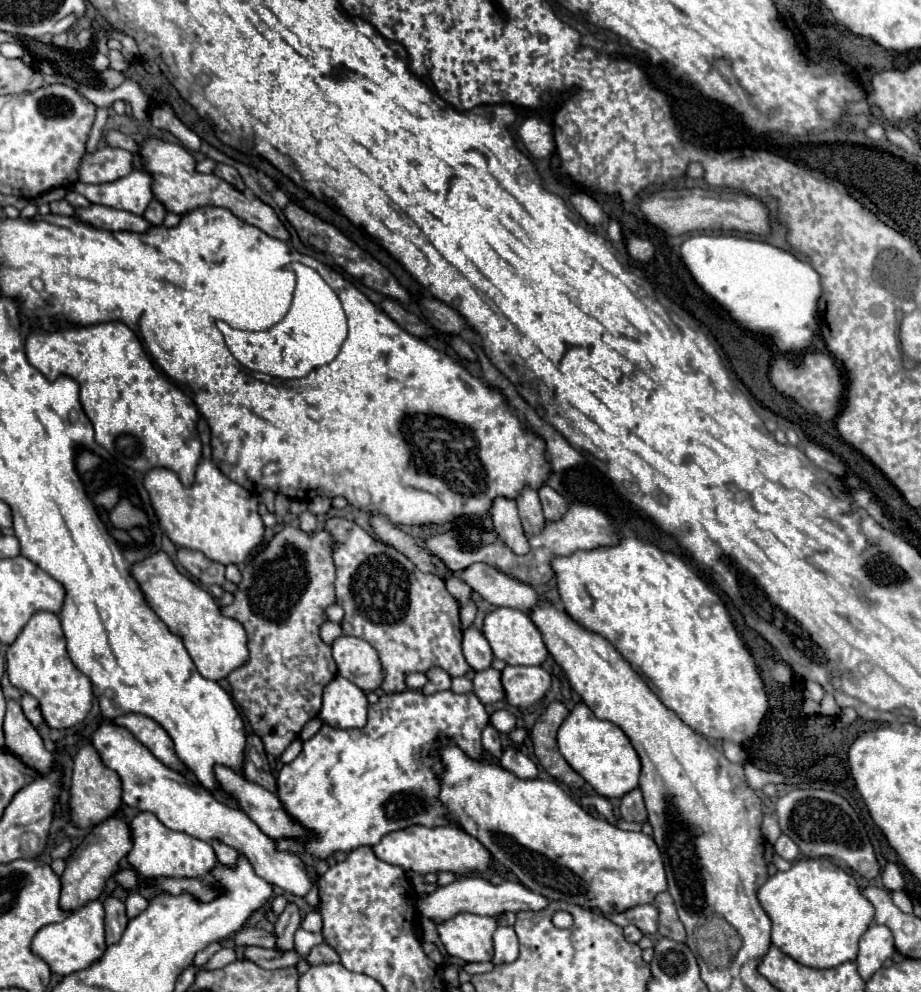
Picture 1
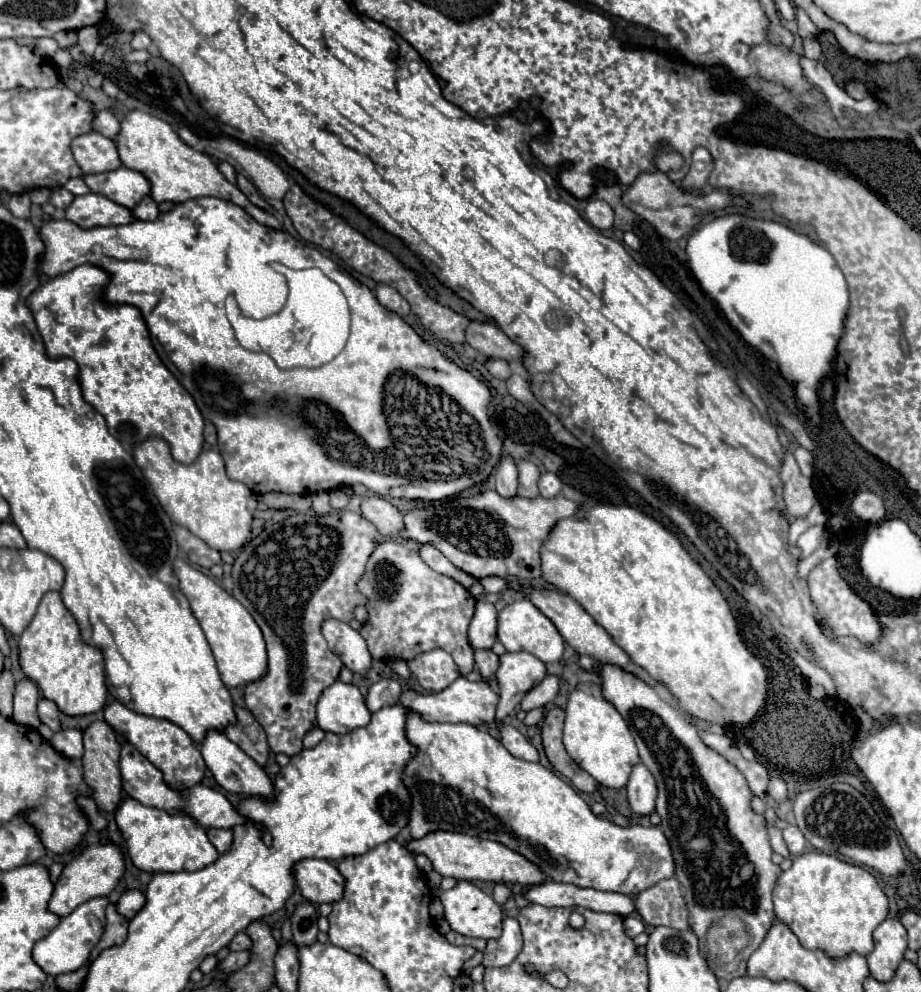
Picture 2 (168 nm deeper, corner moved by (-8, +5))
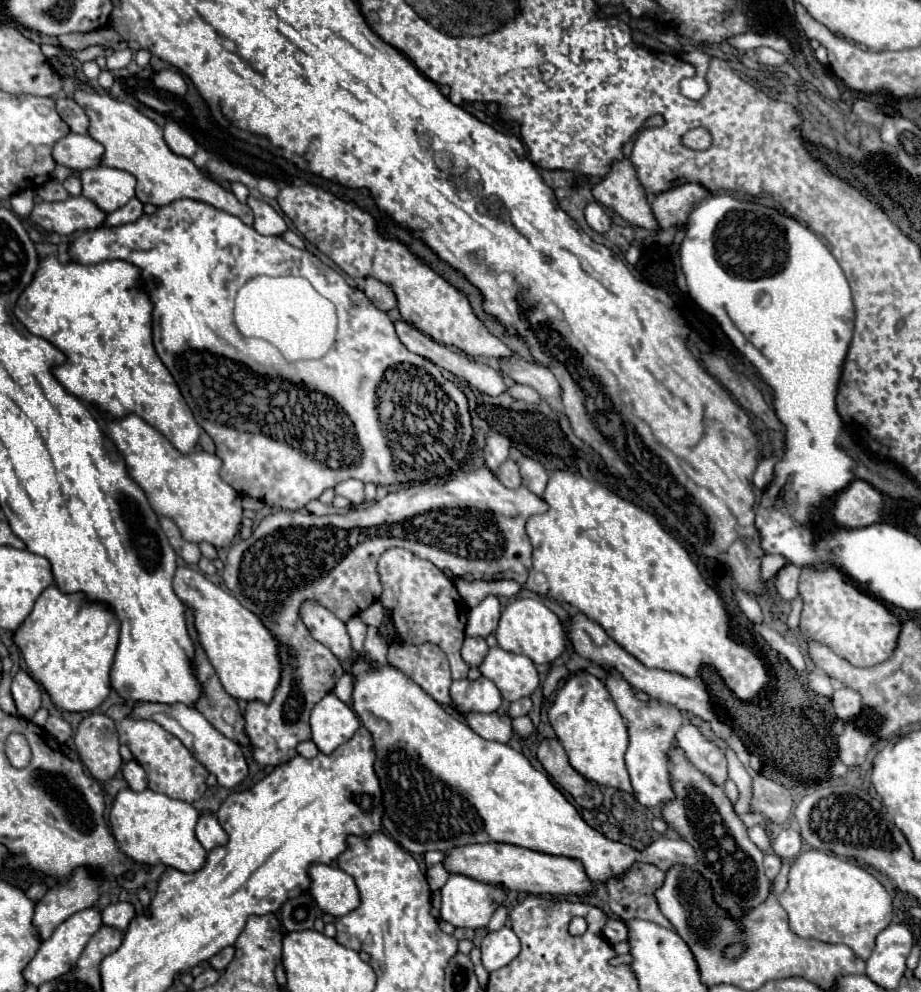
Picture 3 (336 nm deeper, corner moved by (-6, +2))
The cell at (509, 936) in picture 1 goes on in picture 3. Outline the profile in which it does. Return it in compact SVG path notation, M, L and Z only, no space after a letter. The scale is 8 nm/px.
M502 926L496 932L488 932L482 940L482 964L488 972L494 972L510 964L520 954L520 940L510 926Z

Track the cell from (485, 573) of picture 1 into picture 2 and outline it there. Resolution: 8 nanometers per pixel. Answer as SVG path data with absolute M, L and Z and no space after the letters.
M530 587L530 589L524 589L524 591L528 593L530 601L556 625L556 629L562 633L562 637L566 639L566 643L568 643L578 655L588 655L588 657L596 659L598 663L616 665L616 667L620 667L620 669L636 675L638 679L642 679L642 681L648 683L650 687L660 685L660 683L658 683L656 679L652 679L642 667L634 665L634 663L630 661L630 657L626 655L626 651L624 651L622 647L618 647L618 645L614 643L614 639L604 631L604 627L600 627L600 625L592 619L592 615L588 615L588 613L580 607L580 603L576 603L572 597L568 597L568 595L564 595L564 593L558 593L558 591L548 591L548 589L532 589L532 587Z

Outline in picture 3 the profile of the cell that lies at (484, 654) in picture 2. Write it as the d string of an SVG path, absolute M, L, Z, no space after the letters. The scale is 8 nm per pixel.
M466 638L462 646L462 658L468 666L480 666L488 654L488 644L482 638Z

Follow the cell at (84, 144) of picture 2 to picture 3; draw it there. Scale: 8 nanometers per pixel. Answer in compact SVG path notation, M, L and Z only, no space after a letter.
M68 134L60 138L54 146L56 164L72 170L98 168L102 156L104 156L104 146L94 138L82 134Z

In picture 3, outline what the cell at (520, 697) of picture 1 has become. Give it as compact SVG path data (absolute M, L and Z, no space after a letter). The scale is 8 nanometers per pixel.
M490 648L480 666L482 676L490 678L506 700L520 700L538 688L538 672L530 658L502 648Z

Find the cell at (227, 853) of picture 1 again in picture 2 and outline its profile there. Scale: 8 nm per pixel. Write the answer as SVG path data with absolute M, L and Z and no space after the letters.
M208 829L206 835L218 853L228 851L232 845L232 831L230 829Z

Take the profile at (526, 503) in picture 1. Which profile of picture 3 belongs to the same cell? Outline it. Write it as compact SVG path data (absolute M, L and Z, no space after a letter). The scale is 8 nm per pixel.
M506 460L502 464L502 470L498 472L498 480L506 486L506 488L520 488L522 486L522 476L520 476L520 466L514 460Z

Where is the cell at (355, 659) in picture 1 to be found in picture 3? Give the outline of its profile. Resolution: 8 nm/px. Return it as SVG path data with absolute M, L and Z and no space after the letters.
M304 602L300 616L308 626L314 640L324 644L338 660L352 658L352 642L342 620L338 620L330 610L318 606L318 602Z

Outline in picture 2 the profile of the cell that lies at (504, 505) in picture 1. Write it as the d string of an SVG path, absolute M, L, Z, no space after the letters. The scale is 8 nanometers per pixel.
M502 455L498 465L496 465L496 491L502 497L514 497L516 495L516 487L518 487L518 469L516 463L510 455Z

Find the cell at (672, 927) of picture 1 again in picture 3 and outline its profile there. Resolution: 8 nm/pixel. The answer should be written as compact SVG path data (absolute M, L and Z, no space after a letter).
M634 864L634 866L628 870L628 874L626 874L624 880L610 880L610 882L606 884L608 894L610 894L610 898L608 898L610 910L612 910L620 920L624 920L624 922L640 918L640 920L654 922L654 924L664 926L664 928L672 928L670 920L660 912L658 900L656 900L656 896L654 896L654 892L664 884L664 880L666 880L666 874L664 874L662 870L658 870L656 866L650 866L650 864Z

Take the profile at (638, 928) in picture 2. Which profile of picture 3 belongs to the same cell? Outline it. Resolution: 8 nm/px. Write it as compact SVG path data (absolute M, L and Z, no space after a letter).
M610 918L610 922L606 924L604 928L604 936L610 944L616 944L616 942L622 942L622 940L628 940L628 926L626 922L618 920L618 918Z

